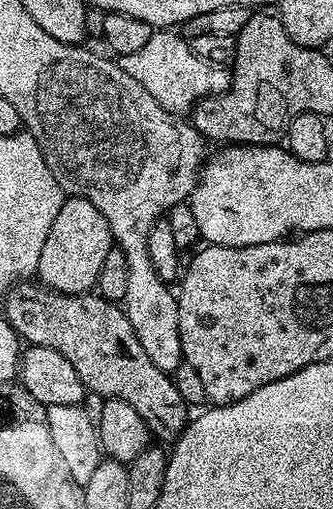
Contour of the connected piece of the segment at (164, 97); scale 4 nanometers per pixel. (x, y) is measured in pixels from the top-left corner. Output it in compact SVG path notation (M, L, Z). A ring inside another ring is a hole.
M174 30L151 31L148 42L144 42L140 50L120 60L124 74L136 78L136 82L140 82L140 86L144 86L144 90L148 90L167 113L182 112L186 107L187 111L203 96L221 94L230 87L231 73L225 67L196 58L196 54L190 52L189 43L176 33Z

